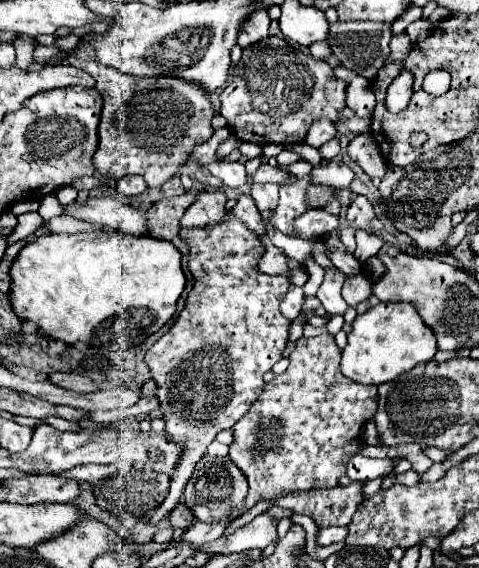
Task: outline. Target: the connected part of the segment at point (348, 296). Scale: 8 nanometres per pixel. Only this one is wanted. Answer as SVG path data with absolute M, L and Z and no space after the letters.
M364 275L346 277L344 287L342 287L342 297L348 303L348 307L356 307L360 301L368 299L370 295L372 295L370 283L364 279Z

